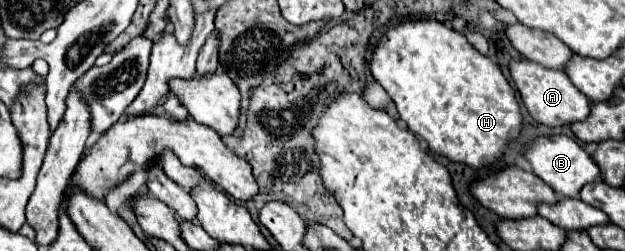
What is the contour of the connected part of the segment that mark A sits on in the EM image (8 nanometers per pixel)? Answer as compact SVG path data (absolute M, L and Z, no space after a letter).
M519 59L519 61L511 61L509 63L509 73L511 79L515 81L515 87L529 111L529 115L549 127L559 127L559 125L571 125L575 121L583 121L589 115L591 103L589 99L571 85L569 77L563 71L555 71L555 69L547 69L539 63L527 61L527 59Z

